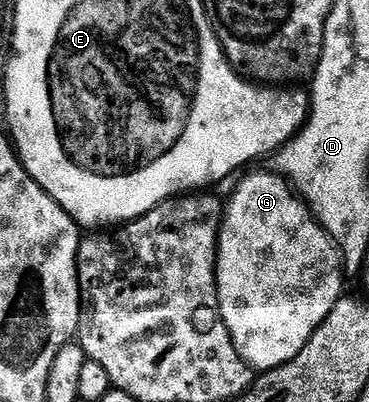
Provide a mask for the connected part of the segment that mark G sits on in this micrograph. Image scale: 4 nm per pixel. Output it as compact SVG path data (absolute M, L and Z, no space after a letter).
M259 171L256 175L241 180L239 188L232 193L231 203L229 199L225 207L223 226L219 234L219 262L217 264L219 308L223 313L223 320L233 337L235 347L243 354L243 359L259 373L271 371L274 367L280 367L289 361L293 361L293 357L297 357L297 353L301 353L301 349L305 349L305 345L309 345L313 333L317 333L317 329L325 321L325 317L329 317L333 305L337 305L337 301L342 299L345 294L345 288L343 288L343 279L345 280L343 254L340 253L339 246L335 244L335 240L324 229L322 223L315 218L312 208L296 194L292 184L282 175L268 171Z

